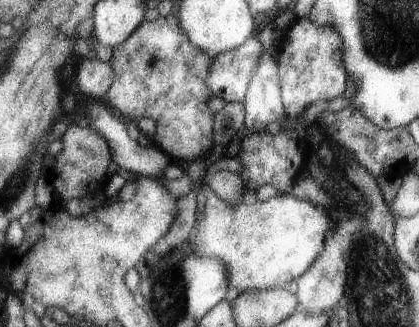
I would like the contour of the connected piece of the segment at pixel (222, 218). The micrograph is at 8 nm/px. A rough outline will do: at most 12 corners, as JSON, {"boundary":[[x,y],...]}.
{"boundary":[[202,179],[193,253],[227,287],[285,287],[333,228],[288,192],[228,204]]}

